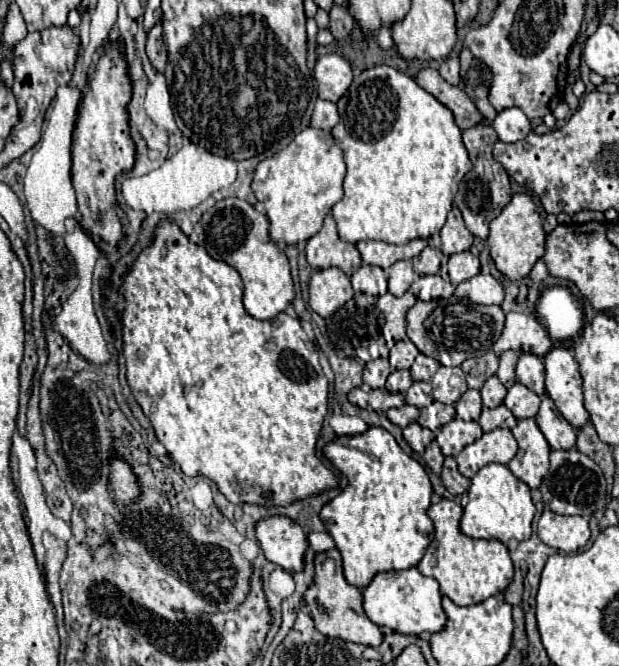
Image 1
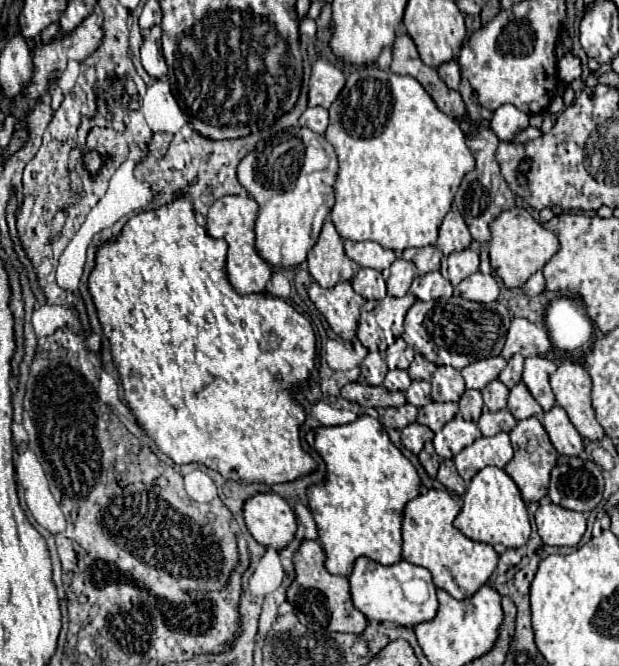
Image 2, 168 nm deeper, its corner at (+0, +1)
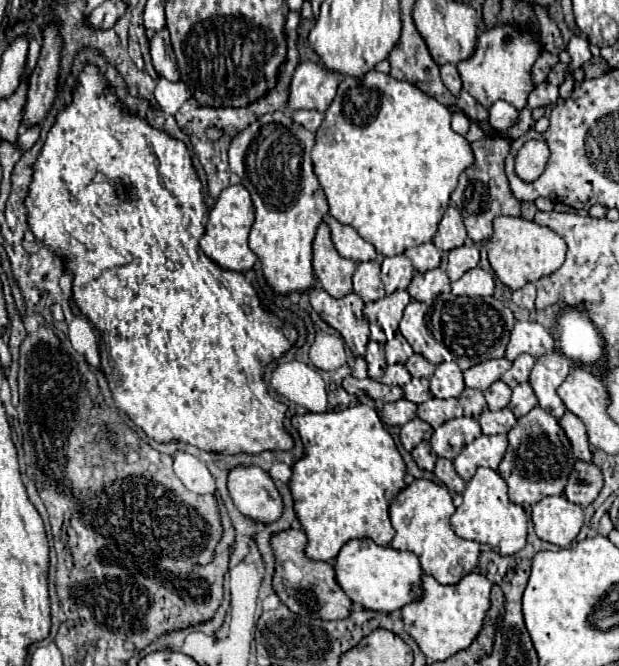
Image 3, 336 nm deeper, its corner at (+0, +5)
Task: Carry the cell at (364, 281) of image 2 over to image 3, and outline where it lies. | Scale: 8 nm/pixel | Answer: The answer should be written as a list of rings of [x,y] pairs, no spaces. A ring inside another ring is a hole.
[[[377,259],[357,265],[357,271],[353,275],[353,291],[365,303],[385,297],[385,289],[383,289],[381,277],[379,277],[379,271],[381,271],[381,263]]]

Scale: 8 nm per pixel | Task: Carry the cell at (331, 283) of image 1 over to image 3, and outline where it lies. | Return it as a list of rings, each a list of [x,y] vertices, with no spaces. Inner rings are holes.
[[[323,289],[309,291],[311,305],[319,317],[341,333],[347,347],[355,357],[365,357],[365,345],[369,339],[369,325],[361,315],[363,301],[355,293],[349,293],[341,299],[331,297]]]

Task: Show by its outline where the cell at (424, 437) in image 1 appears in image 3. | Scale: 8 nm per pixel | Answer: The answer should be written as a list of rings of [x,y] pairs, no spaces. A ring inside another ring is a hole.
[[[415,417],[413,421],[405,423],[401,427],[401,433],[399,433],[399,439],[401,439],[401,445],[411,451],[415,445],[419,445],[421,441],[429,441],[433,435],[433,429],[429,423],[421,421],[419,417]]]

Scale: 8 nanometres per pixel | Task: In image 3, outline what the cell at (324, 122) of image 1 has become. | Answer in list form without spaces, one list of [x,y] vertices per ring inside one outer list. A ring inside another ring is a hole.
[[[305,109],[293,111],[291,117],[293,117],[293,121],[297,121],[299,125],[303,125],[307,131],[313,131],[313,133],[319,129],[319,125],[323,121],[323,113],[319,113],[319,111],[305,111]]]

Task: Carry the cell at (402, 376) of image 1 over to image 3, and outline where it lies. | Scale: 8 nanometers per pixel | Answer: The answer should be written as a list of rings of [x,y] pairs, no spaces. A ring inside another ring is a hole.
[[[399,363],[397,365],[389,365],[385,369],[385,375],[381,377],[381,383],[385,383],[385,385],[399,385],[399,387],[403,387],[409,381],[411,381],[409,371],[405,369],[405,365],[399,365]]]

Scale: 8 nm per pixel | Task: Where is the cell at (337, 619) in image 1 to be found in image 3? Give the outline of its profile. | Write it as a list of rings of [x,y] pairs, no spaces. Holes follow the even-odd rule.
[[[285,529],[271,535],[271,547],[275,551],[275,575],[273,589],[279,599],[297,615],[317,617],[325,621],[345,619],[351,611],[351,601],[335,581],[333,567],[327,561],[313,561],[305,555],[305,533],[297,529]]]

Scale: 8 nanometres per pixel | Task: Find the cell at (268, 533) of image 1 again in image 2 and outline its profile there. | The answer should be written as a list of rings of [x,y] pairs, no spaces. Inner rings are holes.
[[[259,493],[245,501],[243,511],[249,533],[263,547],[281,551],[293,541],[297,519],[283,497],[275,493]]]

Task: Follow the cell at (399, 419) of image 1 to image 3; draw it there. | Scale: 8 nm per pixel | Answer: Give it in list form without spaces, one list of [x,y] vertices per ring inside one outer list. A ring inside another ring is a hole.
[[[399,399],[393,403],[385,403],[379,417],[385,425],[395,427],[395,425],[405,425],[407,421],[411,421],[415,417],[415,411],[417,411],[415,403],[411,403],[407,399]]]

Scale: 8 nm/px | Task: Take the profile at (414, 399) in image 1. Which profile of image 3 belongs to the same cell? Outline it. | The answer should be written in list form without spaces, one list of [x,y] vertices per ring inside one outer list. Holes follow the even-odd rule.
[[[411,379],[405,387],[403,387],[405,399],[413,401],[413,403],[423,403],[431,399],[431,391],[429,391],[429,379]]]

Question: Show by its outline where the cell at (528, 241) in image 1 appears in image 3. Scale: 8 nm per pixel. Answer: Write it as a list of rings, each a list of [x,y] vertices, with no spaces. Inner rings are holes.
[[[497,217],[493,221],[493,229],[495,229],[493,237],[487,241],[489,263],[497,279],[513,291],[521,289],[525,283],[535,283],[541,277],[551,275],[565,261],[567,245],[549,227],[541,227],[523,217]]]

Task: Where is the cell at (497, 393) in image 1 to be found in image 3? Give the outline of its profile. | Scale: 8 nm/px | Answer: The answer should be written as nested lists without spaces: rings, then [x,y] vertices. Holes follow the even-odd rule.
[[[495,381],[495,383],[485,391],[485,399],[487,399],[489,409],[493,409],[493,411],[503,409],[503,407],[509,405],[511,389],[509,389],[509,385],[503,383],[503,381]]]

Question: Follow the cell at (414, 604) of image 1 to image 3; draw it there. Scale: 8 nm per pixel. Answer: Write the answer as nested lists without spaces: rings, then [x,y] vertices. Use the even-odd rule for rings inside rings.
[[[371,539],[347,541],[335,557],[335,579],[345,595],[371,611],[391,613],[421,597],[421,565],[409,551],[377,545]]]

